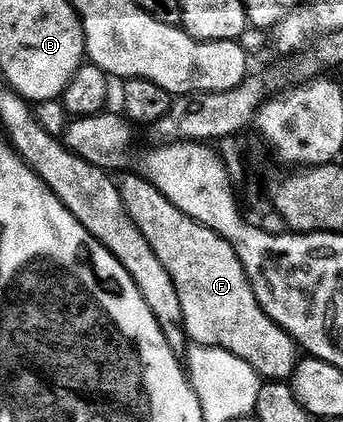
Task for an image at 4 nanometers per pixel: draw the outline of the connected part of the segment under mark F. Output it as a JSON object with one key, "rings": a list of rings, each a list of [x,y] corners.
{"rings":[[[134,172],[124,182],[120,181],[118,187],[129,216],[136,222],[137,228],[152,246],[157,259],[161,260],[165,271],[172,277],[188,339],[196,346],[224,349],[225,352],[240,357],[241,360],[247,361],[263,380],[282,382],[290,379],[300,364],[301,347],[263,311],[237,252],[217,232],[210,231],[185,212],[181,212],[180,208],[175,207],[165,195],[138,173]]]}

